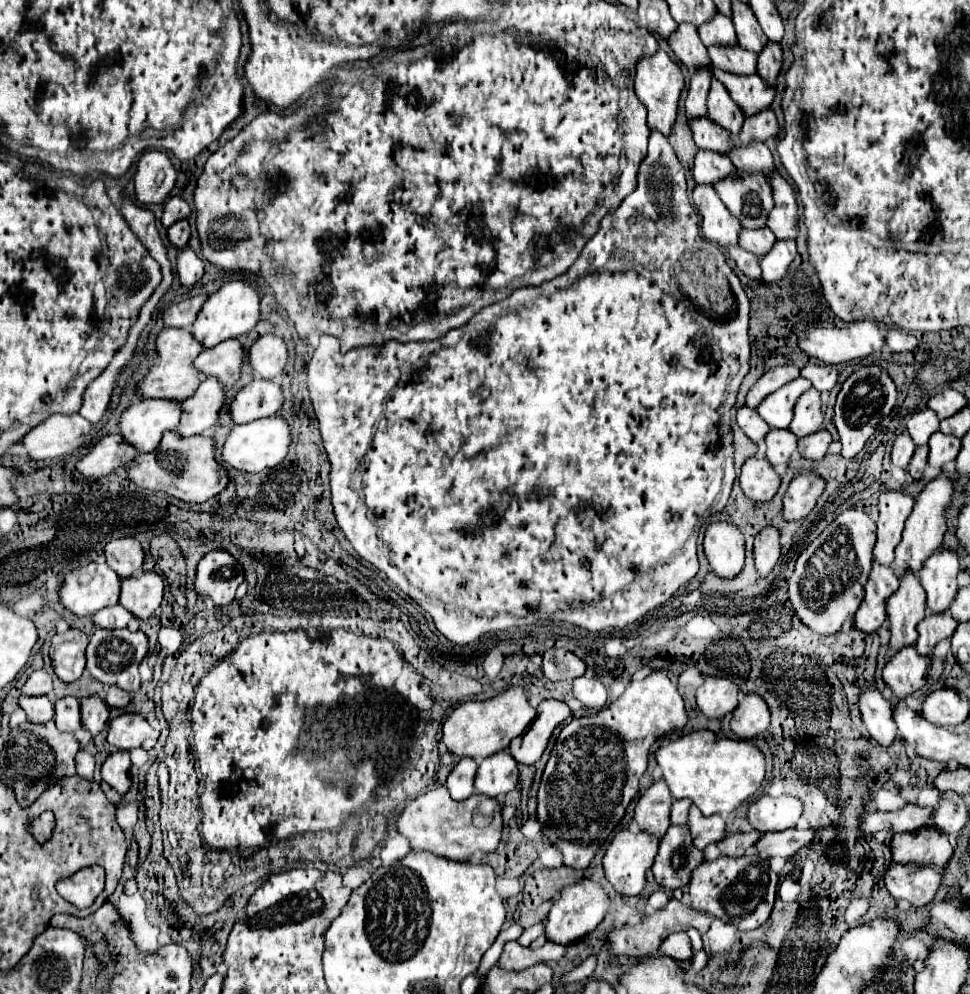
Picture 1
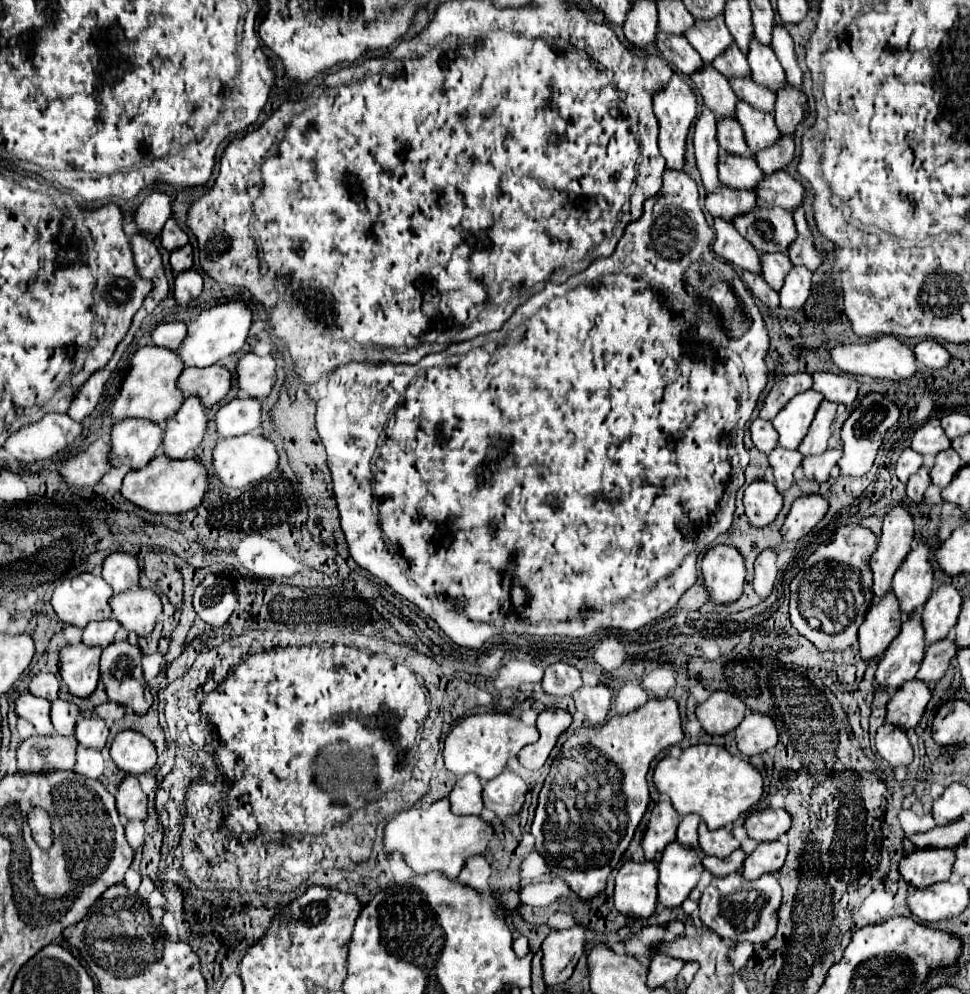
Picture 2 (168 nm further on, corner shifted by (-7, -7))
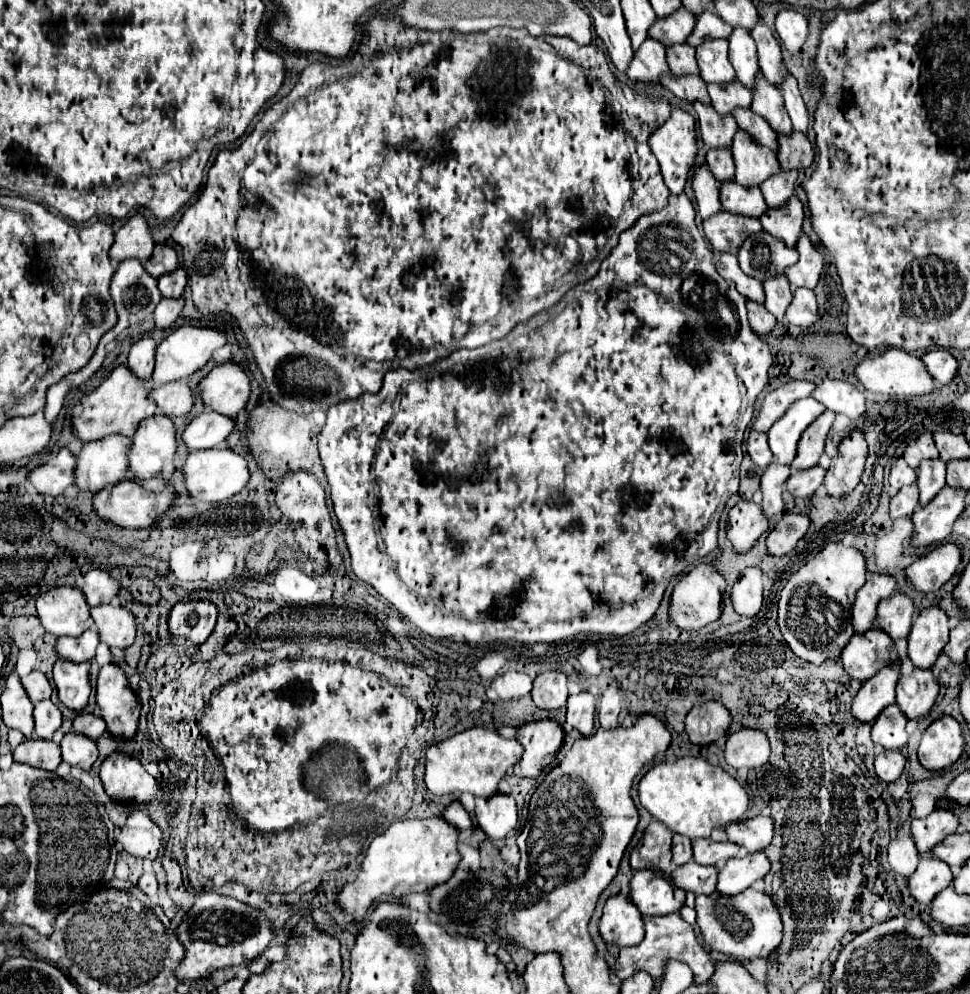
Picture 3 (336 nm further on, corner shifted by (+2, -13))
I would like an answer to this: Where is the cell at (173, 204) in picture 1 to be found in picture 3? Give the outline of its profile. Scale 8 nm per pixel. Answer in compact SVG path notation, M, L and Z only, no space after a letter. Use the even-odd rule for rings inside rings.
M157 243L155 245L155 251L151 255L149 261L145 261L145 269L153 275L153 277L159 277L163 273L169 273L173 269L179 267L179 259L177 259L177 251L167 245L167 243Z

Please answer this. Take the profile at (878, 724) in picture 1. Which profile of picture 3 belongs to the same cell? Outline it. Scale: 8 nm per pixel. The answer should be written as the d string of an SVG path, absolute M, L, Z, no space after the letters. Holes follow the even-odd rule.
M881 749L875 753L875 773L881 781L897 781L907 759L899 749Z

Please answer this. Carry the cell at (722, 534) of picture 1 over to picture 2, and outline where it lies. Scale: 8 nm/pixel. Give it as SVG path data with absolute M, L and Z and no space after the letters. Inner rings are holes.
M718 545L710 549L702 559L704 589L710 593L710 601L728 605L740 599L746 567L738 549L730 545Z

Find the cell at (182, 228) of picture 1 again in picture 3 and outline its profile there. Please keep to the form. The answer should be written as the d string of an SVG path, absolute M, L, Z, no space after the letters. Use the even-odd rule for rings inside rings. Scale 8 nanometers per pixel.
M177 267L175 271L165 273L165 275L159 277L159 291L161 291L163 297L177 299L177 297L183 295L185 283L187 283L187 273L185 273L183 267Z

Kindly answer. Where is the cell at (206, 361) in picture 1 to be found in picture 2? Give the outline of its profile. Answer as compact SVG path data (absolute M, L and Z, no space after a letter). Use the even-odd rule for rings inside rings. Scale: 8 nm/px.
M210 365L204 369L186 367L178 377L178 389L184 397L194 395L202 405L216 405L230 389L230 371L222 365Z

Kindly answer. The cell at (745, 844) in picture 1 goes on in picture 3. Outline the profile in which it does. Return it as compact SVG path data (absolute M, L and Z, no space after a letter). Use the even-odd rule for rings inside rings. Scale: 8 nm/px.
M689 861L681 867L677 867L673 871L673 877L677 879L679 887L685 887L685 891L693 891L695 895L709 895L717 887L719 869Z

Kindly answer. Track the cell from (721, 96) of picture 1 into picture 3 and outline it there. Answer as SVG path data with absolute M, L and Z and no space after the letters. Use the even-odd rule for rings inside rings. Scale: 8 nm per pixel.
M711 147L707 151L705 159L707 159L707 165L717 181L733 179L735 165L733 165L733 155L731 155L729 147Z

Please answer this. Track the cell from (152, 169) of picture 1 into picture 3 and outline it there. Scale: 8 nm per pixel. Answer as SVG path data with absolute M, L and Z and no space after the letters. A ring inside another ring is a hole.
M137 211L133 217L127 219L127 223L115 233L115 241L111 247L111 259L113 261L123 261L129 257L137 259L149 259L153 253L153 239L151 239L151 229L147 225L147 219L143 217L141 211Z

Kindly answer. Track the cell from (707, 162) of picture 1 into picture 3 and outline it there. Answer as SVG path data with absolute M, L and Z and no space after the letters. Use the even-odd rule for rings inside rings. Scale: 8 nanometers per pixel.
M721 209L703 221L703 231L715 251L735 255L743 239L757 231L763 231L763 227L757 217L747 217Z

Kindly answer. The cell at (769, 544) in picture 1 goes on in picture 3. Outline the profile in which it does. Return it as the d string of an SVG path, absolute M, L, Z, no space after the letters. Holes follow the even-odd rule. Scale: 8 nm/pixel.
M747 567L739 575L731 591L731 601L739 615L753 617L759 613L763 603L763 581L759 567Z

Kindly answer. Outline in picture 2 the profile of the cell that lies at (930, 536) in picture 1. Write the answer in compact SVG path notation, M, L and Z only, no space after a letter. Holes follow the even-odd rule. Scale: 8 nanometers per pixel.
M920 543L902 563L892 579L894 595L900 601L902 617L910 617L916 609L924 607L932 591L932 565L928 563L928 545Z

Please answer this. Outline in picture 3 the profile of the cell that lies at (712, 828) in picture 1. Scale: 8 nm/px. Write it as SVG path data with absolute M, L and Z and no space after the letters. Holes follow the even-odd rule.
M693 839L693 859L699 865L719 865L737 855L739 847L733 843L715 843L713 839Z

